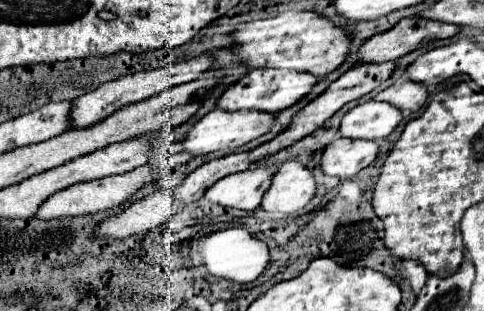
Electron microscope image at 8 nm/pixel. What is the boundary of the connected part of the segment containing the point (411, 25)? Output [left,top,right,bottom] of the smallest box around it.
[357,16,459,64]

